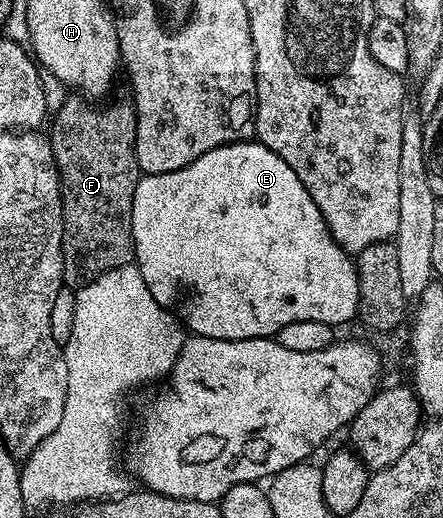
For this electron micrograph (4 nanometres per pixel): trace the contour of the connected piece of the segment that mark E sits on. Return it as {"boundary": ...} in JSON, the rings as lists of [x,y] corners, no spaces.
{"boundary":[[[246,141],[228,143],[219,149],[211,149],[211,153],[203,153],[191,165],[183,165],[183,169],[175,169],[167,173],[154,175],[142,174],[133,194],[133,257],[139,273],[143,273],[143,281],[147,281],[147,289],[151,289],[151,297],[159,301],[163,309],[167,309],[193,335],[215,337],[216,339],[267,339],[276,337],[283,325],[292,325],[294,321],[323,321],[333,328],[340,328],[340,323],[349,323],[358,318],[359,277],[354,256],[343,250],[331,237],[331,229],[327,229],[327,221],[323,221],[323,213],[319,213],[319,205],[307,193],[303,181],[295,177],[295,169],[262,143]]]}

